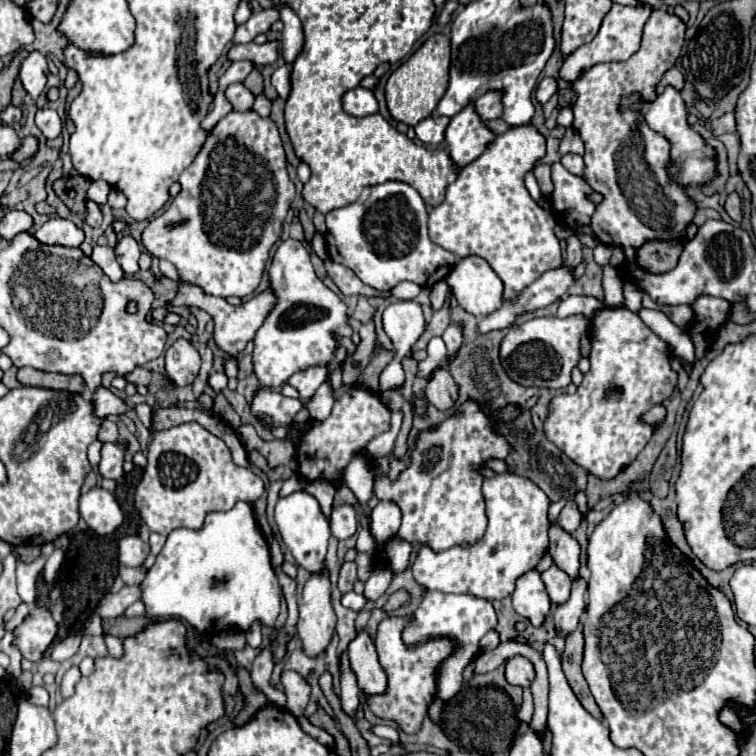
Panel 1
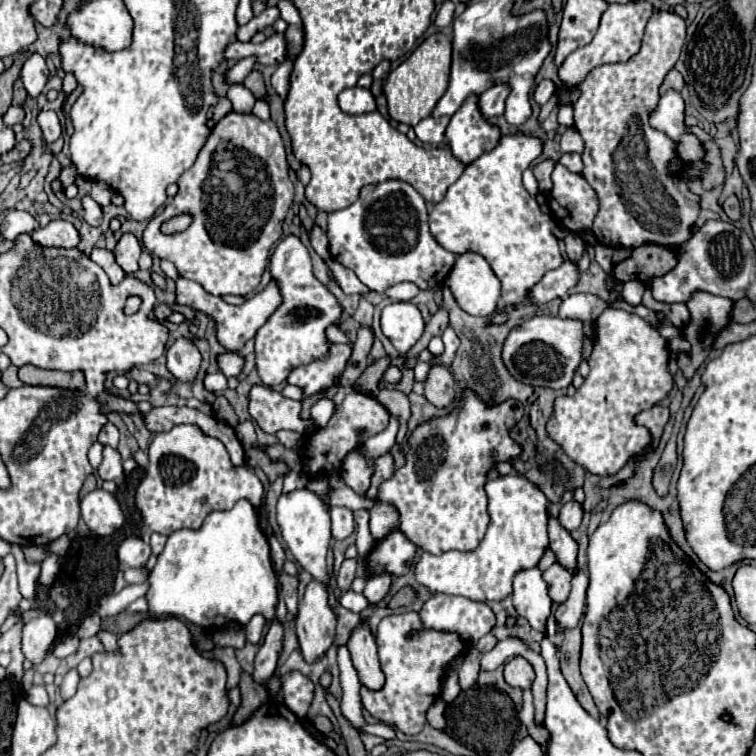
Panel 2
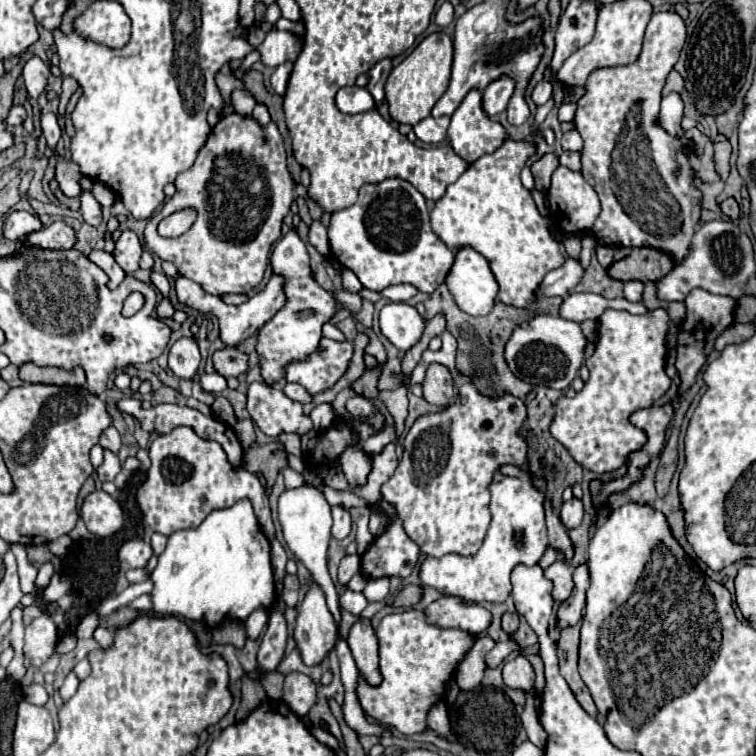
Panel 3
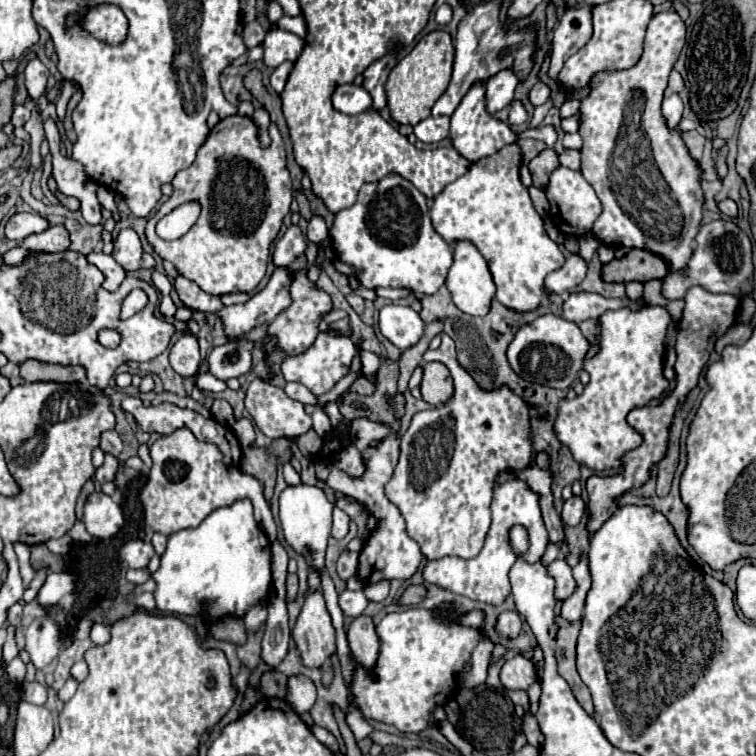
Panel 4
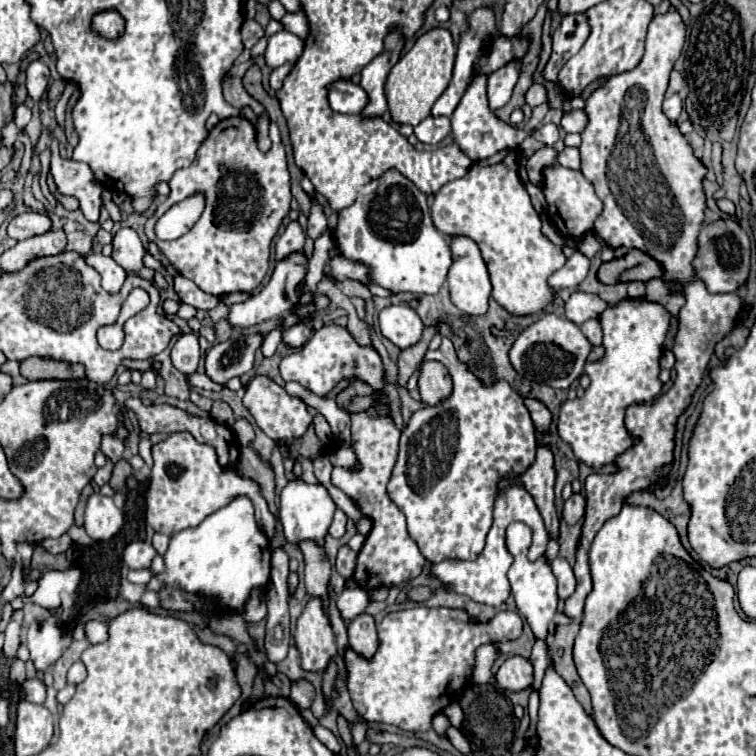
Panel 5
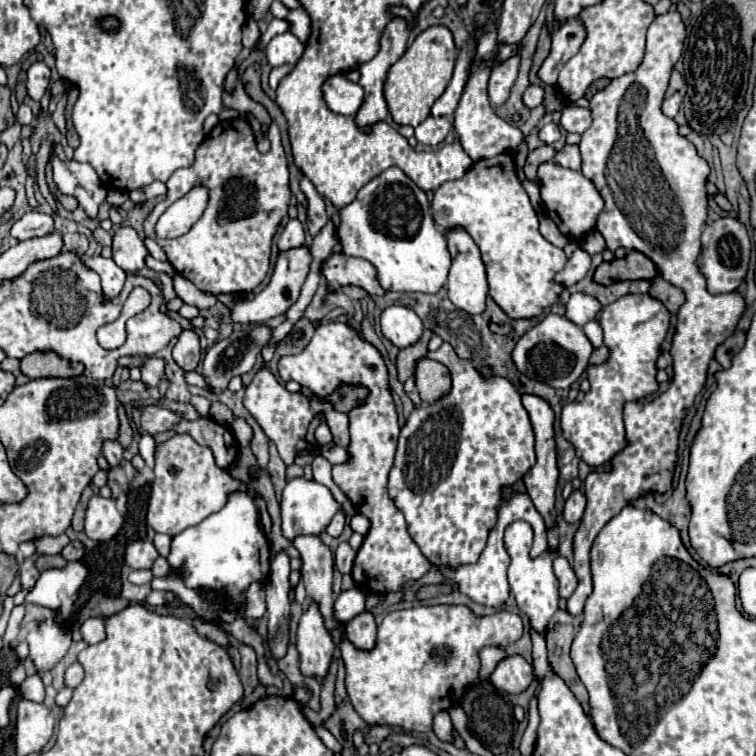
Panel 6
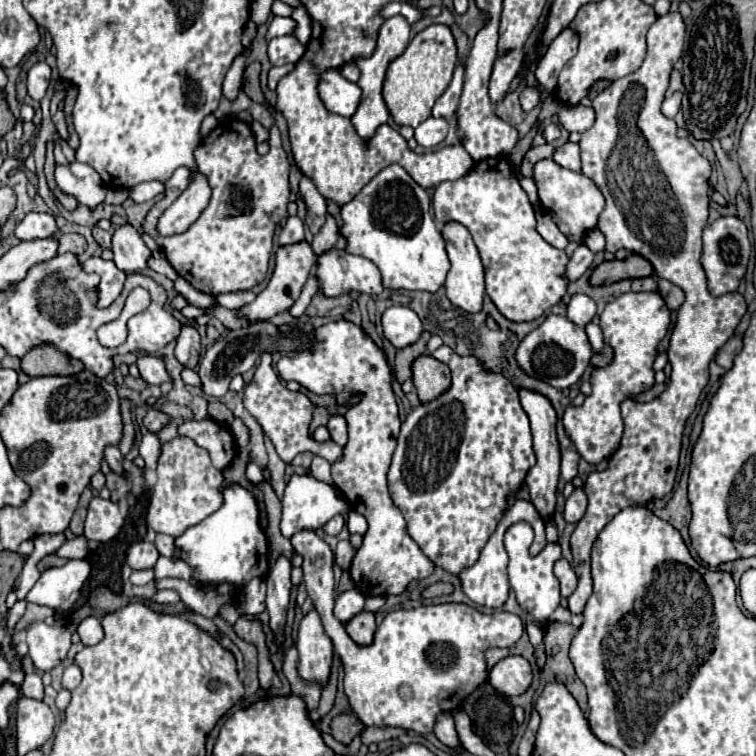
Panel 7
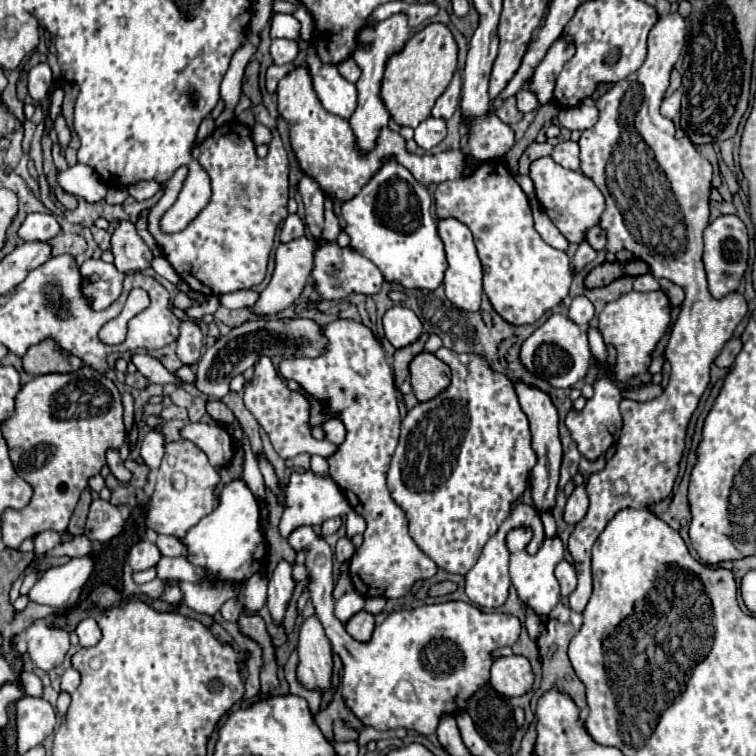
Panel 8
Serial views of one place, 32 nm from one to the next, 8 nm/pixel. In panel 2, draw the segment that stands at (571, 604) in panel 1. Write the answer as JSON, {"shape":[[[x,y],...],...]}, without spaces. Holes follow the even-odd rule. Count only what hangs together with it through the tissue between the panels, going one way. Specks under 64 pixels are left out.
{"shape":[[[578,568],[572,578],[572,592],[568,600],[560,604],[556,610],[556,620],[564,628],[574,628],[580,622],[586,606],[586,588],[588,588],[588,576],[584,570]]]}

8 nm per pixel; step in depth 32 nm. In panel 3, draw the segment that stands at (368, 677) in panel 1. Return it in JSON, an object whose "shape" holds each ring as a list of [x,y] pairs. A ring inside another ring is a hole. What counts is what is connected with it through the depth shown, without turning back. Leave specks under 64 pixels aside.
{"shape":[[[358,618],[348,634],[348,646],[356,660],[360,674],[372,684],[380,684],[378,672],[378,638],[368,618]]]}

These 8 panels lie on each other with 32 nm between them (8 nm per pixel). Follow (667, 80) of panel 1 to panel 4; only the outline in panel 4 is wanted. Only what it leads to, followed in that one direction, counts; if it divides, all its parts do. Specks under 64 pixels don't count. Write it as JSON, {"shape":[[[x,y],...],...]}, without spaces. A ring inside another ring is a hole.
{"shape":[[[672,70],[670,80],[668,80],[668,88],[666,88],[666,96],[674,94],[674,92],[680,92],[682,88],[684,88],[684,80],[682,80],[682,76],[680,76],[676,70]]]}

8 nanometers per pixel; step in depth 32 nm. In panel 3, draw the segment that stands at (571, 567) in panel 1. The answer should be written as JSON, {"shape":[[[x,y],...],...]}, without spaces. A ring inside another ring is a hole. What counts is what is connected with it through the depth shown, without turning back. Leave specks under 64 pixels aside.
{"shape":[[[544,500],[544,516],[546,516],[546,528],[548,528],[548,538],[550,538],[550,546],[558,548],[564,554],[564,560],[572,558],[572,544],[570,538],[566,534],[564,524],[560,522],[558,514],[552,510],[550,500]]]}

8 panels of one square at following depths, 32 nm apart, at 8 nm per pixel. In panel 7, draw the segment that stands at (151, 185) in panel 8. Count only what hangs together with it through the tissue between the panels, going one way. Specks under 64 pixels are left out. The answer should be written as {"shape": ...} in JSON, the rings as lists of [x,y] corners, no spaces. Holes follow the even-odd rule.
{"shape":[[[144,182],[144,184],[138,184],[136,188],[130,190],[130,198],[134,202],[146,202],[146,200],[152,200],[160,192],[164,192],[162,182]]]}

